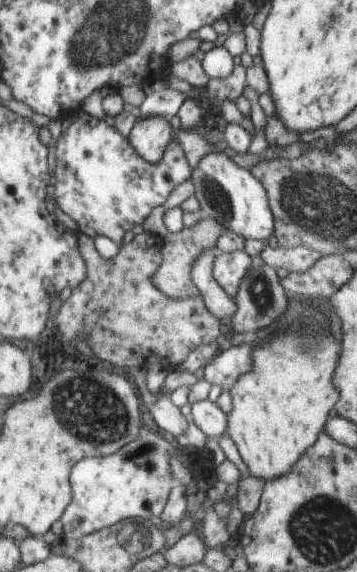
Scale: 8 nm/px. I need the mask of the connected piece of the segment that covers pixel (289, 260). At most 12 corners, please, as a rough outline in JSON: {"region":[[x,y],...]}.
{"region":[[306,246],[272,248],[261,258],[274,269],[303,272],[323,255]]}

